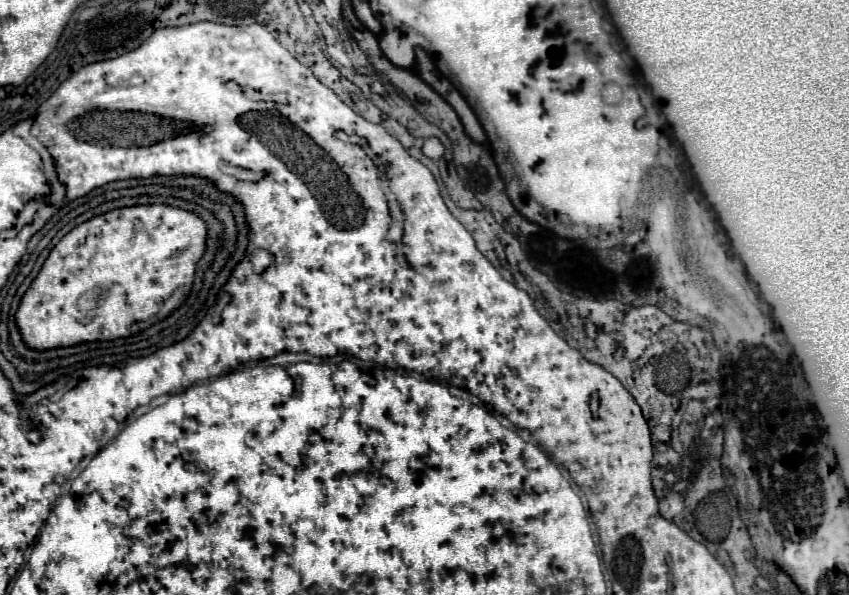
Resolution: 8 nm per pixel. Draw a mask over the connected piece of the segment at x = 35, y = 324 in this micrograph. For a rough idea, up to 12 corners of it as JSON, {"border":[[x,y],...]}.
{"border":[[162,203],[84,221],[16,311],[30,349],[132,335],[206,249]]}

